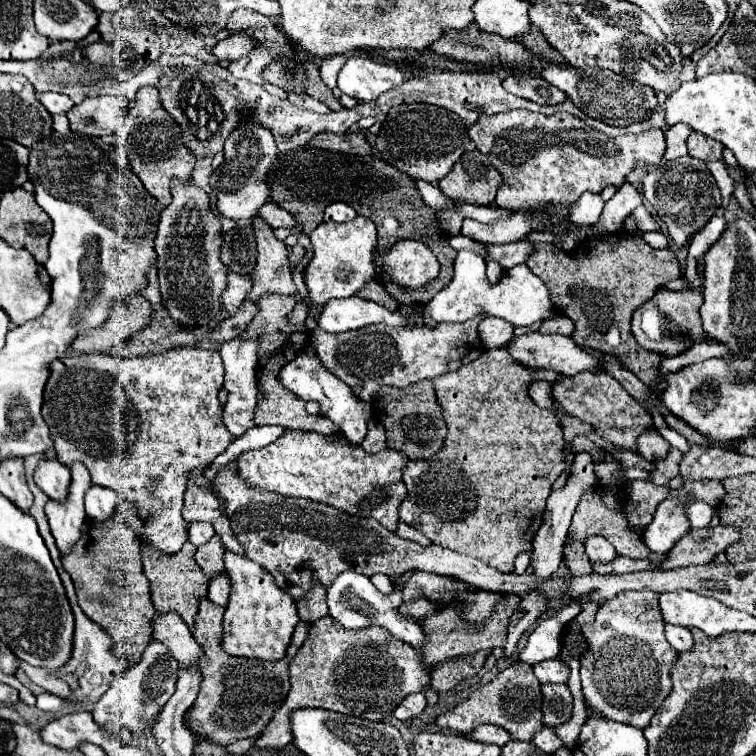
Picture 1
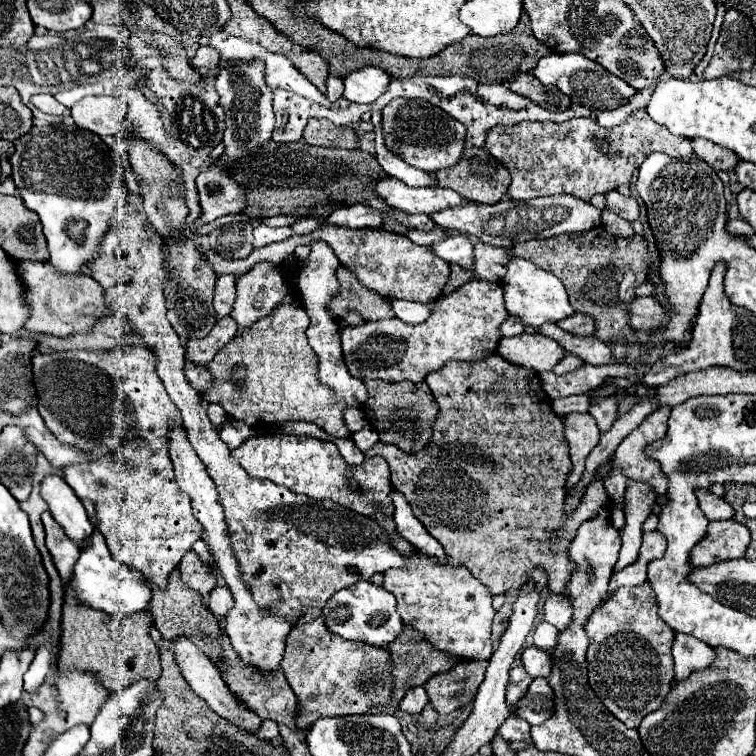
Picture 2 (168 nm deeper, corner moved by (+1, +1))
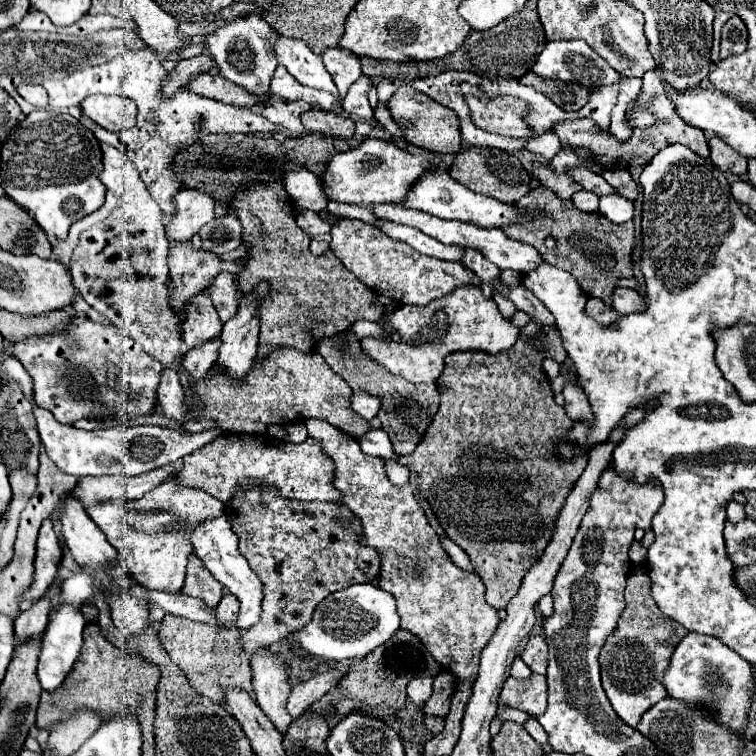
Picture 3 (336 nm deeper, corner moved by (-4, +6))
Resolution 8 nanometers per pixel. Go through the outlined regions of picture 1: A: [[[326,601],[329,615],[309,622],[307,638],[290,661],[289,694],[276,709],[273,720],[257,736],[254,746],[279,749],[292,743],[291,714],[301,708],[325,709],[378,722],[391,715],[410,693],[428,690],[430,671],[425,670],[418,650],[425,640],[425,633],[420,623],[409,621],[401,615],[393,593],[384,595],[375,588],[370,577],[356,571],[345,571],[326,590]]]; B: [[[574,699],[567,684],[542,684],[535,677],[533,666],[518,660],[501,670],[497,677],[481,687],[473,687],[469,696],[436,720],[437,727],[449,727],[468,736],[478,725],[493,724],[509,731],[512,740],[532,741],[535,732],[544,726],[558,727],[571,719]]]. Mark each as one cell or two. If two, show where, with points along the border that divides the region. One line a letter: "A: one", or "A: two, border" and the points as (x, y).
A: two, border (329, 614), (348, 629), (371, 625), (383, 627), (417, 650)
B: two, border (541, 683), (540, 710), (544, 725)

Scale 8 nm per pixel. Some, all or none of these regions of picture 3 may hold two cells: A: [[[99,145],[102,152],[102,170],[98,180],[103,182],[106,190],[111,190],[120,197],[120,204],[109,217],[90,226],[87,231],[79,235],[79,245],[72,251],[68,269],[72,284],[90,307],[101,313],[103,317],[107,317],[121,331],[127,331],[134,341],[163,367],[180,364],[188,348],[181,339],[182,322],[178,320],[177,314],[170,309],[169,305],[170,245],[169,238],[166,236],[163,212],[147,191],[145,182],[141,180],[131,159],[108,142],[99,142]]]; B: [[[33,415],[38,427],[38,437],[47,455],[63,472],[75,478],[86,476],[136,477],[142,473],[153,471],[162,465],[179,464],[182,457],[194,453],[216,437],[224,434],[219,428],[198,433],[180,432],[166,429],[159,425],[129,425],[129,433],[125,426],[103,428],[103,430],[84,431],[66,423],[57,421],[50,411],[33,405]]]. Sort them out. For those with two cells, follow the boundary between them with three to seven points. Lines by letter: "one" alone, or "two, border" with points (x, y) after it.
A: one
B: one

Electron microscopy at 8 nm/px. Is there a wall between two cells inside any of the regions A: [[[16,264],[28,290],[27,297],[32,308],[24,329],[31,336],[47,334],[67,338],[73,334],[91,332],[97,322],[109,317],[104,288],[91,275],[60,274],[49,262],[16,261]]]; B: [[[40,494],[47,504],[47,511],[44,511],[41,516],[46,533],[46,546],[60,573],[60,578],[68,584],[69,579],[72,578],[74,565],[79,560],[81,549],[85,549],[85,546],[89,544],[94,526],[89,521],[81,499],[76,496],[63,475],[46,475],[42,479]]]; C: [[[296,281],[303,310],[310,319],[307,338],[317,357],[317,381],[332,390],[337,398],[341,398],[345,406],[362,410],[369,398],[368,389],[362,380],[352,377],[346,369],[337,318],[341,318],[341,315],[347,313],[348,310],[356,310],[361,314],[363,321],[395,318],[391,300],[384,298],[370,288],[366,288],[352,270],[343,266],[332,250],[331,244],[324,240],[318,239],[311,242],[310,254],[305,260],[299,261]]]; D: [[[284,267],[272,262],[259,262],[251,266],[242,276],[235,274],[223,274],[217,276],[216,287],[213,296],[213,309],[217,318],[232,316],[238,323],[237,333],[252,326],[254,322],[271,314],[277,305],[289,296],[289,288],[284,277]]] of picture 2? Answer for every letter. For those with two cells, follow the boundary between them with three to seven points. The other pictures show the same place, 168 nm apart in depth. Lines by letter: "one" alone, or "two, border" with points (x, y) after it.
A: one
B: two, border (47, 511), (63, 531), (81, 548)
C: two, border (342, 264), (336, 271), (339, 289), (327, 306), (328, 312), (336, 319)
D: two, border (237, 276), (235, 282), (236, 294), (230, 314)

